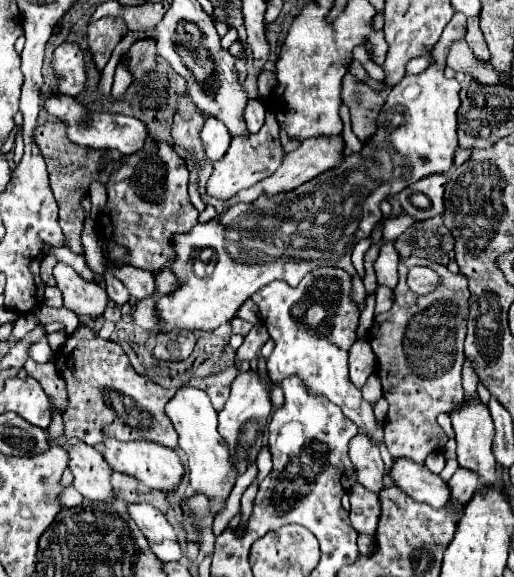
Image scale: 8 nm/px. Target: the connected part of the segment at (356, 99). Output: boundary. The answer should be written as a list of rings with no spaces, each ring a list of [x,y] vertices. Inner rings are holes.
[[[352,74],[344,76],[342,100],[350,108],[352,132],[364,144],[376,132],[378,114],[386,102],[388,90],[368,90],[366,84],[360,84]]]

